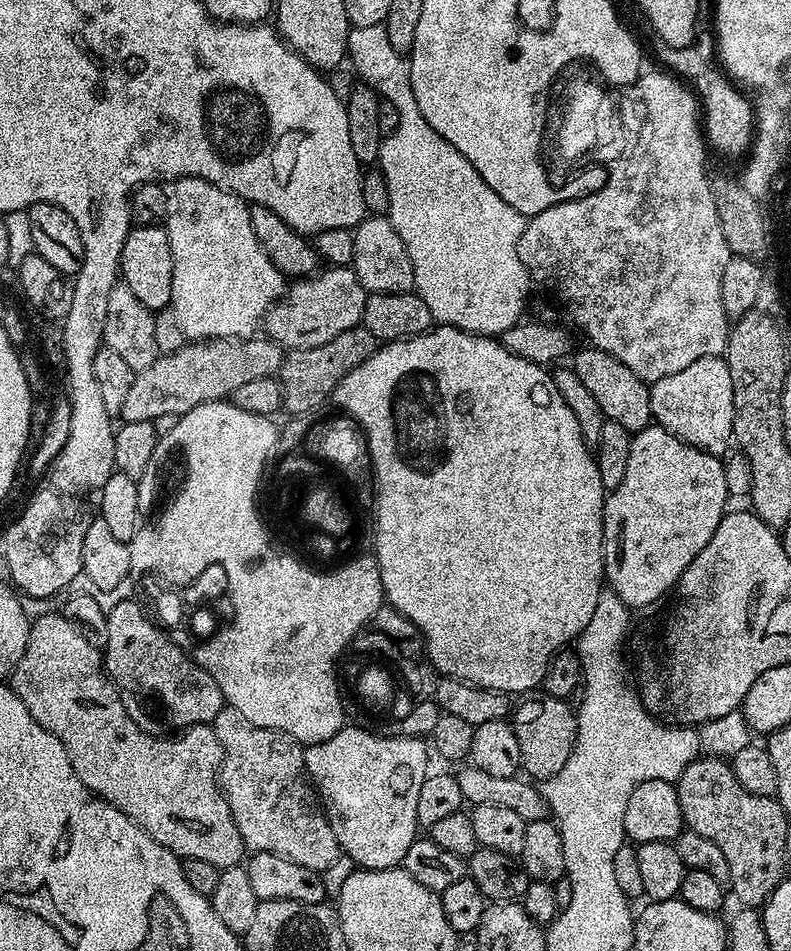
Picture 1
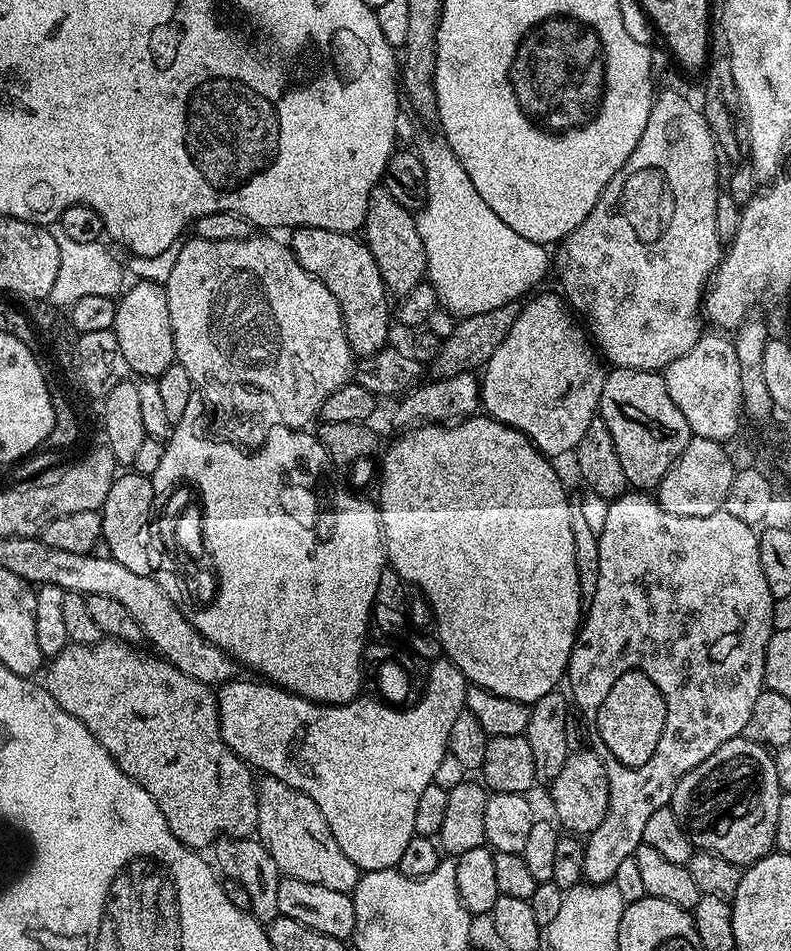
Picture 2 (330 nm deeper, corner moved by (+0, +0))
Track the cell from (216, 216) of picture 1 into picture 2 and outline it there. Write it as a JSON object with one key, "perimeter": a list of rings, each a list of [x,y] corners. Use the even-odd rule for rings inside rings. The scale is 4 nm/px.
{"perimeter":[[[249,234],[244,240],[197,240],[188,238],[179,245],[180,253],[172,264],[166,279],[166,302],[170,306],[170,326],[174,334],[174,346],[176,347],[176,360],[182,366],[186,366],[186,374],[190,374],[192,380],[252,380],[252,384],[260,384],[260,388],[268,388],[272,396],[276,396],[276,404],[280,404],[280,412],[292,420],[293,426],[298,430],[309,427],[308,423],[319,417],[322,406],[334,390],[338,390],[343,384],[349,383],[354,372],[354,357],[352,347],[348,345],[344,319],[340,313],[338,302],[318,278],[311,274],[298,263],[296,256],[287,243],[279,244],[271,240],[268,234]]]}

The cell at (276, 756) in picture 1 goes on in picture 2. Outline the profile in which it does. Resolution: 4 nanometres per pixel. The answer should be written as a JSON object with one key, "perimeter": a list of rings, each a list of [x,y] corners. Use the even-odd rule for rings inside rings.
{"perimeter":[[[264,778],[264,781],[259,781],[256,789],[256,801],[258,802],[258,826],[255,835],[260,843],[266,846],[270,858],[274,858],[278,870],[284,876],[298,878],[302,882],[314,882],[327,886],[330,890],[349,894],[355,890],[362,873],[354,866],[354,862],[350,862],[350,858],[346,858],[346,854],[342,854],[342,846],[334,842],[334,834],[330,834],[330,826],[326,818],[322,818],[322,810],[318,810],[318,806],[311,798],[286,786],[286,782]]]}

